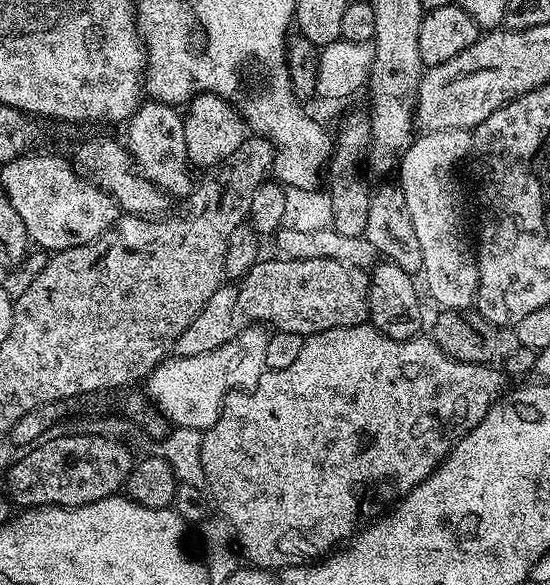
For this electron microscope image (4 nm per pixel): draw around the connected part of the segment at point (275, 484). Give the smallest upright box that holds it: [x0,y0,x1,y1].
[201,322,505,568]

